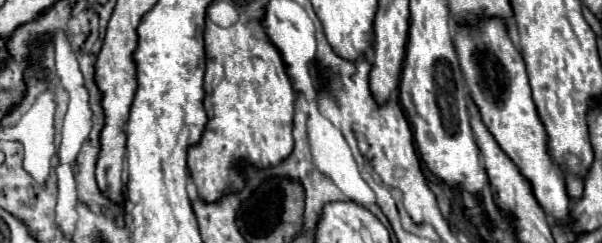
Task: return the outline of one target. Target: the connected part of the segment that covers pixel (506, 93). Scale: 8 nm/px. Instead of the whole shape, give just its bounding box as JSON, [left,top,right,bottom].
[456,19,570,221]

